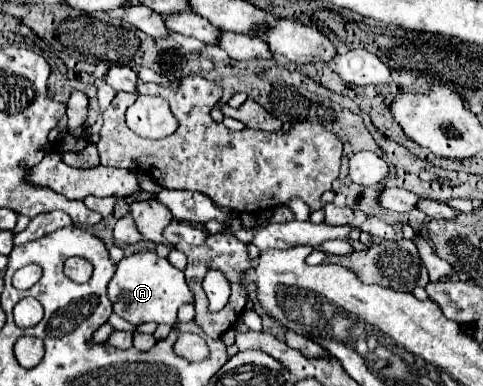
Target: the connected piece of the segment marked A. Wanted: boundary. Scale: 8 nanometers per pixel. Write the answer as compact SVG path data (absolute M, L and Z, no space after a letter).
M136 252L122 258L114 278L108 284L108 296L112 300L114 312L136 326L144 322L174 326L178 322L178 310L184 304L194 302L194 294L190 294L184 272L174 268L166 258L160 258L156 252Z

